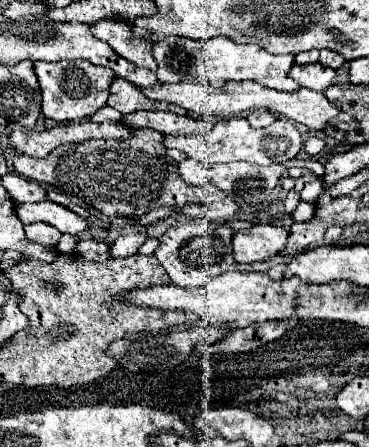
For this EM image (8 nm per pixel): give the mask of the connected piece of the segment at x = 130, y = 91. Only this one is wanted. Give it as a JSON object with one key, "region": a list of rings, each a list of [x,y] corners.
{"region":[[[116,77],[112,87],[110,87],[110,97],[108,97],[108,105],[118,109],[122,115],[132,113],[132,111],[172,111],[176,115],[188,115],[188,111],[184,107],[178,107],[174,103],[166,103],[166,101],[156,101],[150,99],[142,93],[140,87],[136,87],[134,83]]]}

